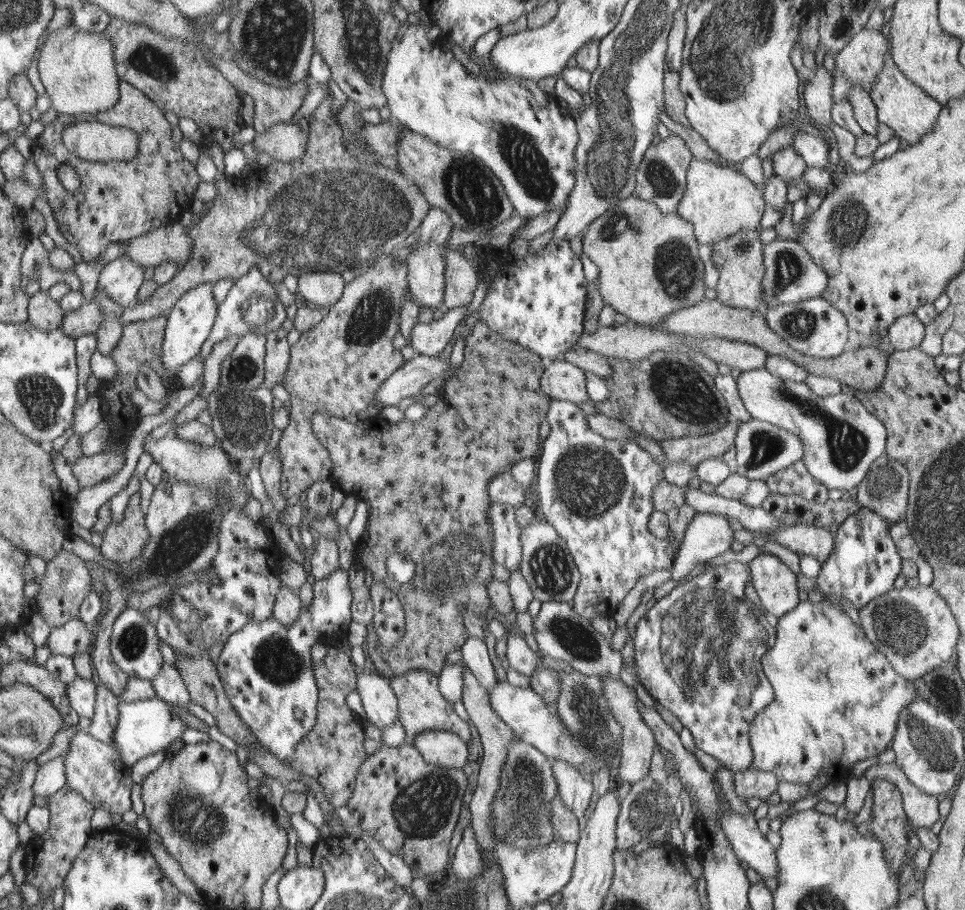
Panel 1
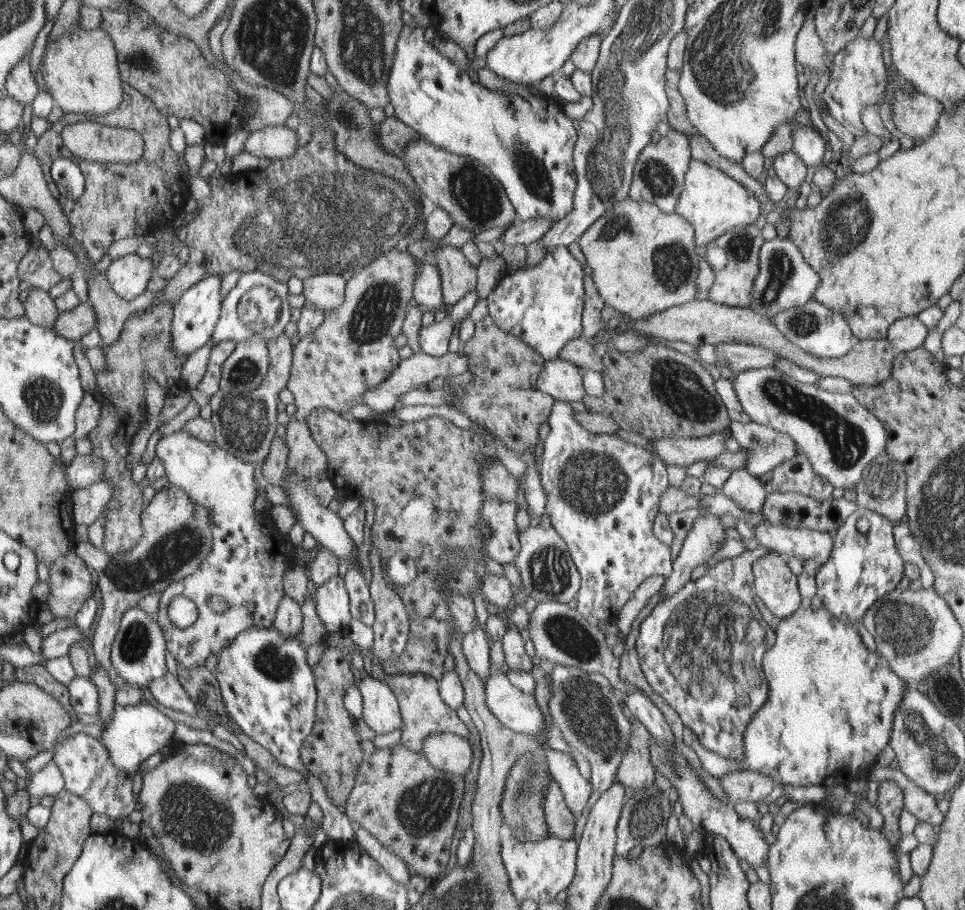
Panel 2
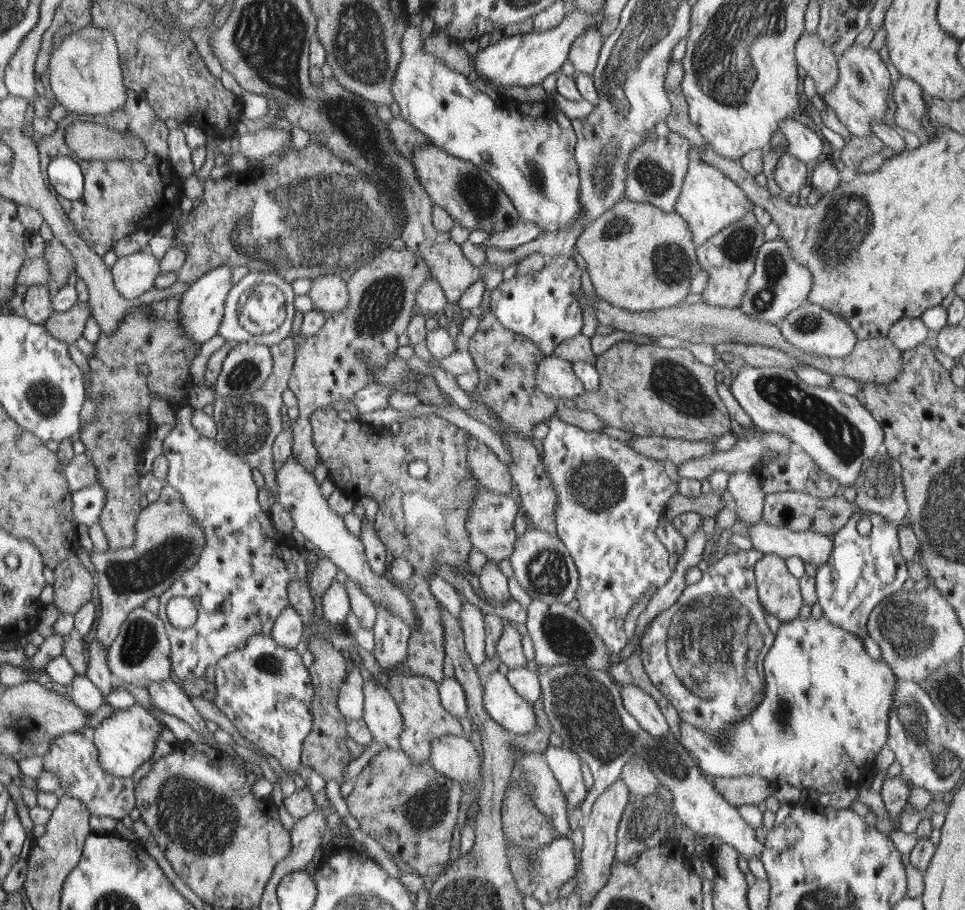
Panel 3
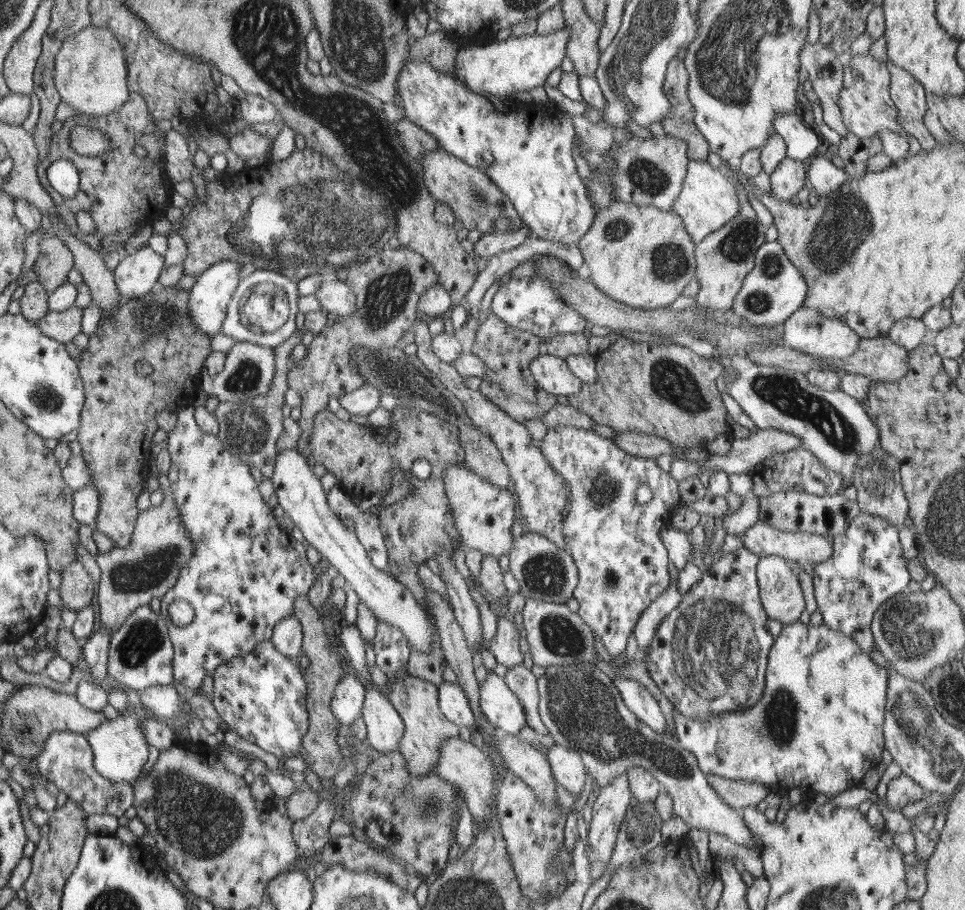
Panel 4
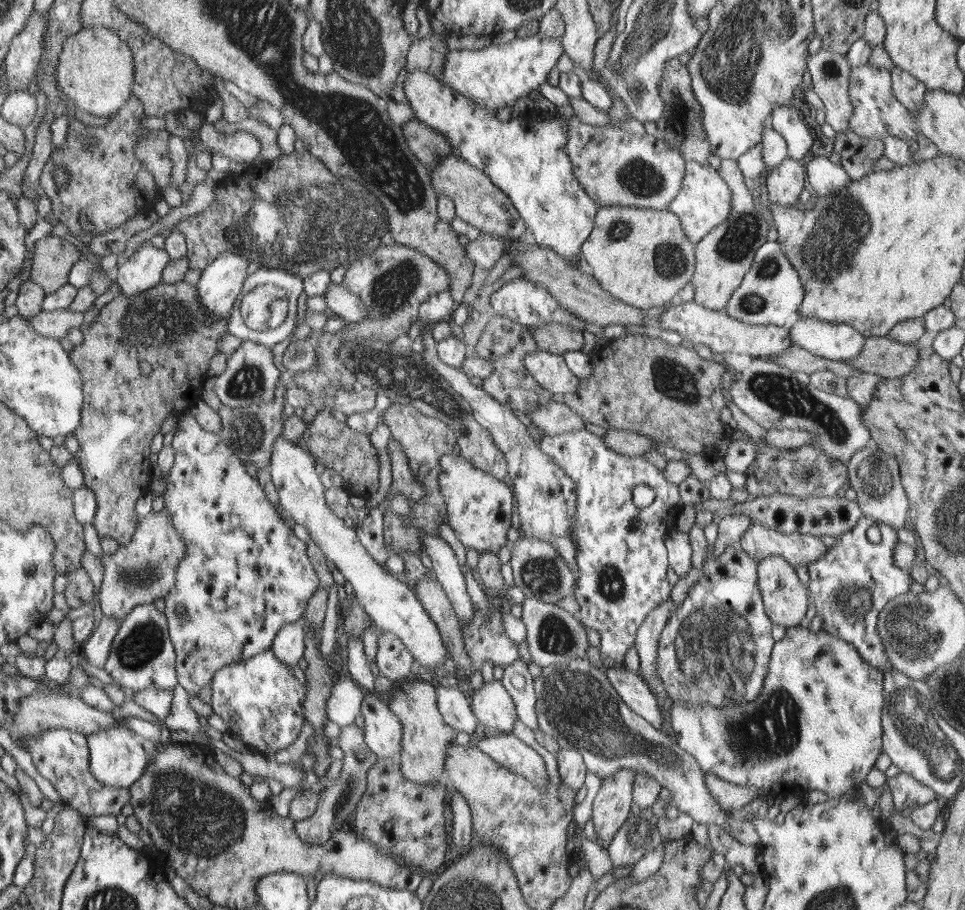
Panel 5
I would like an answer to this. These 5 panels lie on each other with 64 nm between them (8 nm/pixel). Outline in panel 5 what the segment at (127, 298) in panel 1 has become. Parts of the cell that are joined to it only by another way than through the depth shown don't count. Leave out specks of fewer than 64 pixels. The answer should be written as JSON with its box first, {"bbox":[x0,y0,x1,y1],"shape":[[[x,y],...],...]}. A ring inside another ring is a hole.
{"bbox":[113,241,170,294],"shape":[[[147,241],[128,259],[119,263],[113,277],[120,286],[121,294],[142,294],[161,282],[162,273],[169,262],[170,256],[165,249],[158,249]]]}

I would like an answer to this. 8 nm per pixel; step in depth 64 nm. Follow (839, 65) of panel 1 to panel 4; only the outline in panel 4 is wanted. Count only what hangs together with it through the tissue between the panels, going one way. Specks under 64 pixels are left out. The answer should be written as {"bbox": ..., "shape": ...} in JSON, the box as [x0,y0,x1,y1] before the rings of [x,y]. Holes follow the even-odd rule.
{"bbox":[838,54,906,138],"shape":[[[848,54],[844,59],[844,83],[838,93],[838,106],[842,110],[843,122],[849,132],[860,138],[875,136],[882,129],[906,135],[906,130],[898,124],[898,108],[891,98],[888,65],[875,61],[869,54],[857,57]]]}

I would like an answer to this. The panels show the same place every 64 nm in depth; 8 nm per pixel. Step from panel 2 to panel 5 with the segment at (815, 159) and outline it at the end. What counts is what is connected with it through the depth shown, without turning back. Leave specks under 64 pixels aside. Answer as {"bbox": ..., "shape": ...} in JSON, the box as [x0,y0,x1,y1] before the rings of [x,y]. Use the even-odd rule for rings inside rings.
{"bbox":[768,105,814,161],"shape":[[[797,105],[775,107],[768,124],[785,138],[787,156],[797,161],[803,160],[812,148],[814,138],[802,122]]]}

